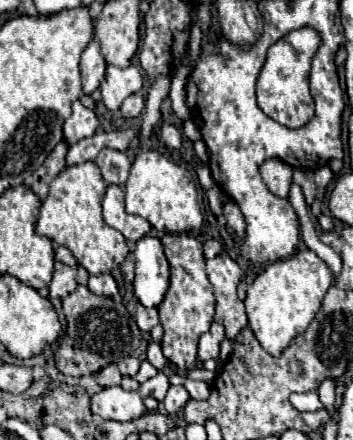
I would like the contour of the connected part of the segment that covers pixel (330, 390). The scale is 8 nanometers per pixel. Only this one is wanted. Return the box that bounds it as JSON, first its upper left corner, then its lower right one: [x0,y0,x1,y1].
[318,379,334,415]

